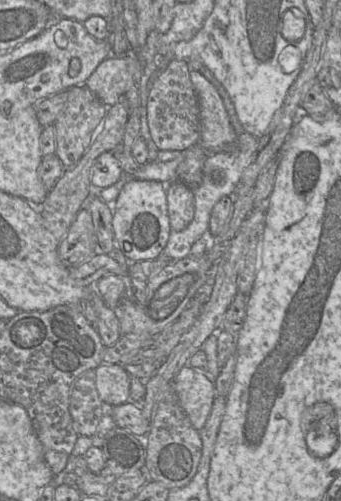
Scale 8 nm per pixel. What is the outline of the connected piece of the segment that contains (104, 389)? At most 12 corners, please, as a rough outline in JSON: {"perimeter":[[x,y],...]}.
{"perimeter":[[121,364],[95,368],[106,407],[128,402],[130,375]]}

